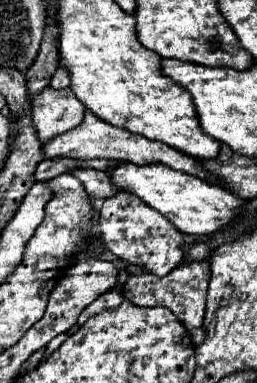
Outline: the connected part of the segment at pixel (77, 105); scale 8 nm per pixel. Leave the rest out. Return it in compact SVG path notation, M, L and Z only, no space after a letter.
M45 87L35 99L31 107L31 119L35 133L41 143L61 135L83 121L85 107L79 99L67 89L51 89Z

